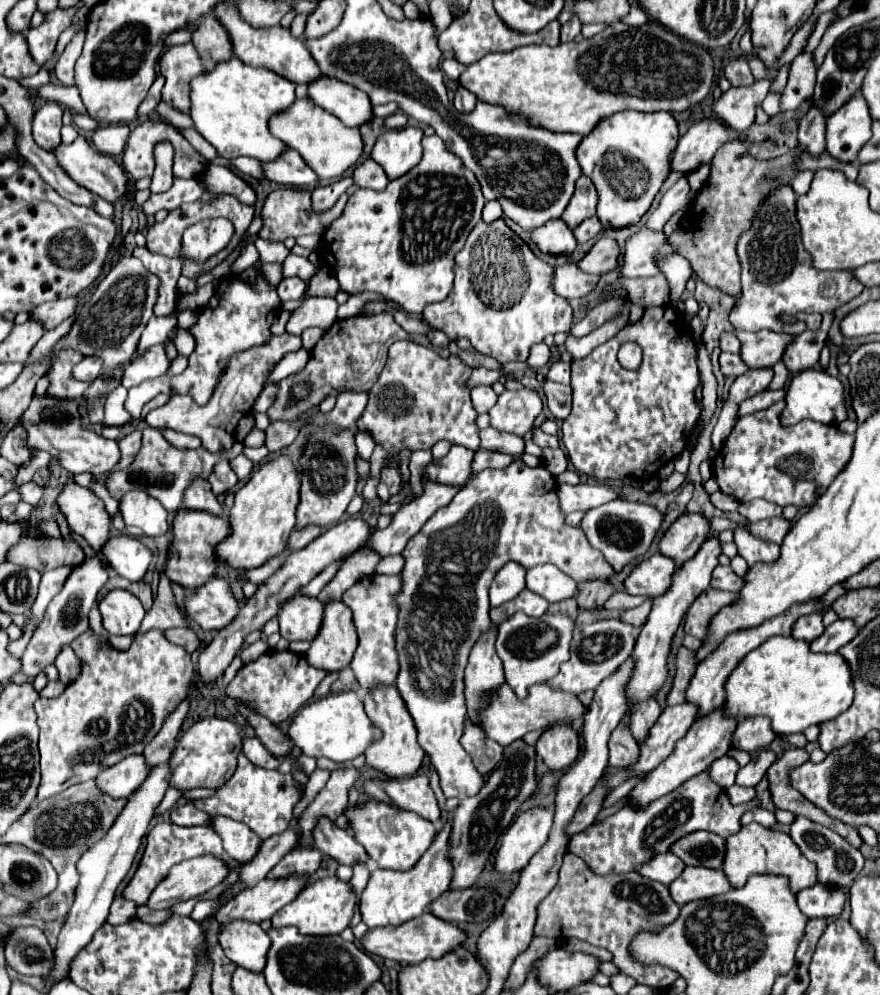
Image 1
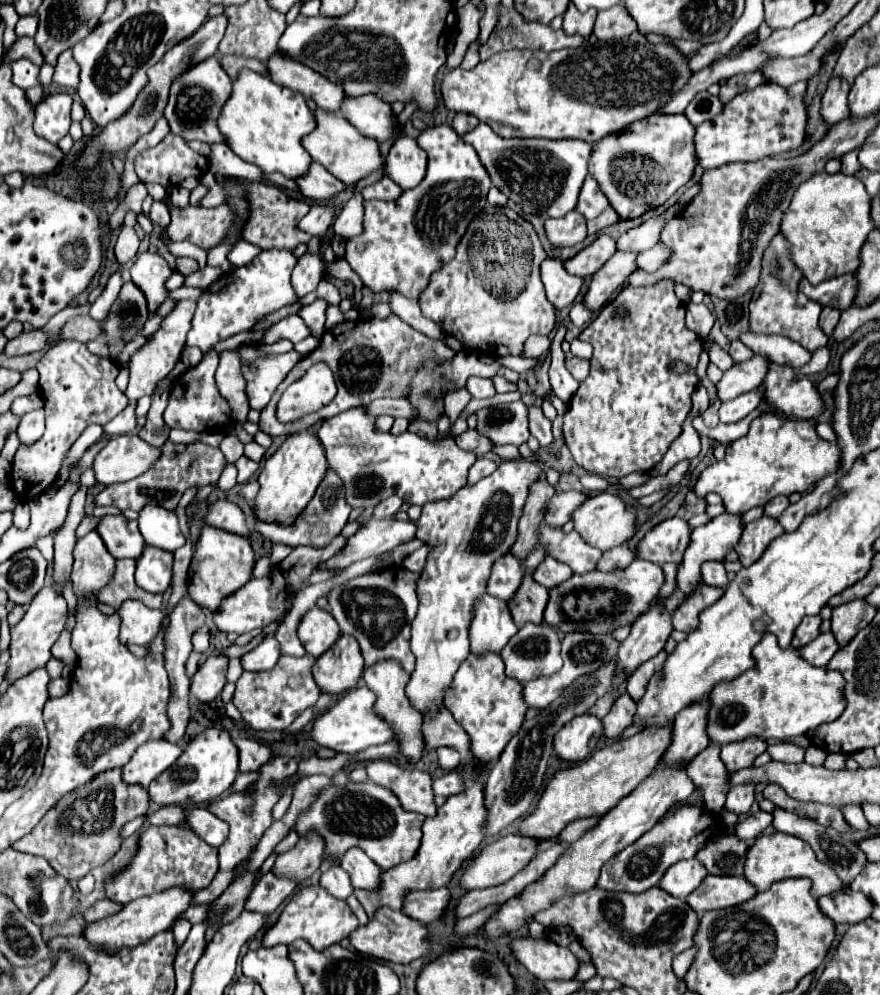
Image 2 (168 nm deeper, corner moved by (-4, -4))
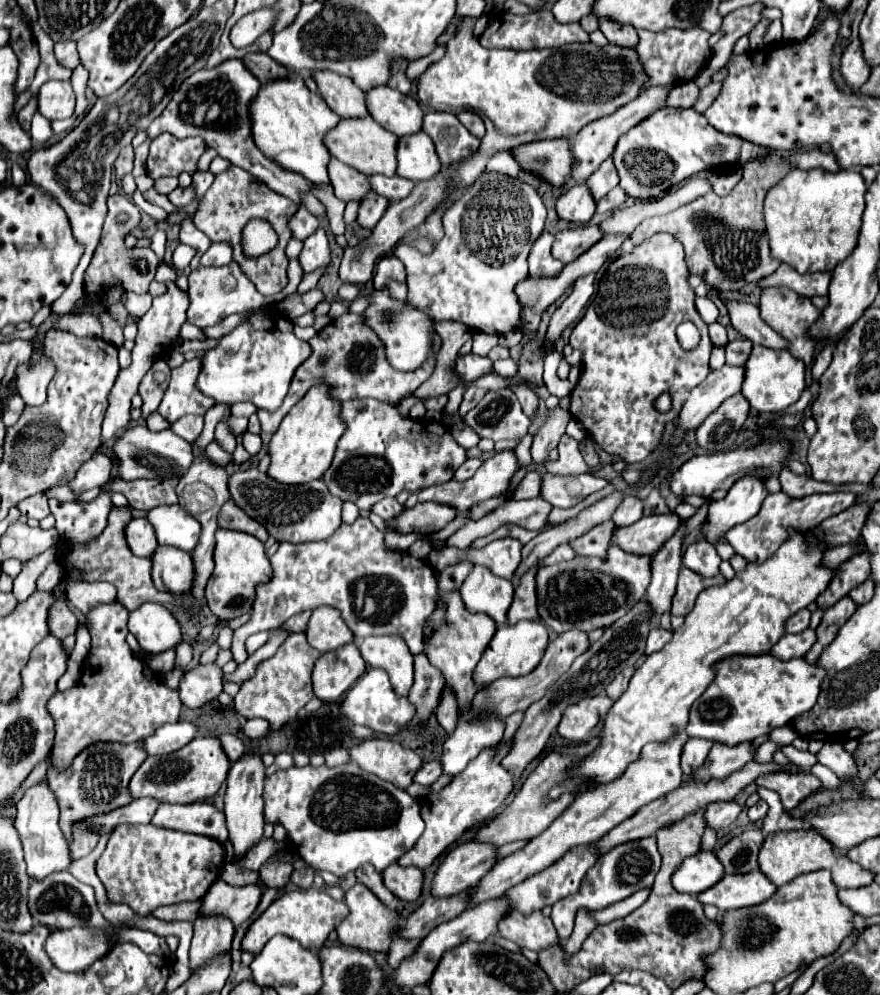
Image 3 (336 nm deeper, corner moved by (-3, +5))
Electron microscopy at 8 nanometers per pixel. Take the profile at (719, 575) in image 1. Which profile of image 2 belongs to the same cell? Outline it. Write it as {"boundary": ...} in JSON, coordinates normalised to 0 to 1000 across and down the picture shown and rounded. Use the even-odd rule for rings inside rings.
{"boundary":[[[800,565],[798,567],[798,585],[805,589],[818,589],[825,591],[827,581],[820,565]]]}

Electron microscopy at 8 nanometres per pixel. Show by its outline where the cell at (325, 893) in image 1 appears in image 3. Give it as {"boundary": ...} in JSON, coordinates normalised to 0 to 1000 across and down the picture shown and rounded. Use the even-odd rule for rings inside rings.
{"boundary":[[[353,891],[353,893],[335,893],[310,906],[310,910],[283,932],[278,944],[276,944],[276,954],[285,958],[294,958],[299,950],[315,938],[326,940],[338,944],[342,950],[349,954],[363,954],[372,946],[374,938],[381,936],[381,932],[397,920],[397,912],[392,906],[381,906],[372,897]]]}

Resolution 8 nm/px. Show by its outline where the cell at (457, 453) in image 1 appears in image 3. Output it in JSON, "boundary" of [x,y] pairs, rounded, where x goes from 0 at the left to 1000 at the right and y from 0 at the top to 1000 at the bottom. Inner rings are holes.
{"boundary":[[[397,401],[388,405],[385,417],[392,425],[392,435],[385,441],[378,467],[369,475],[367,483],[374,487],[374,493],[381,499],[385,499],[388,504],[401,504],[410,514],[422,512],[424,506],[435,499],[451,499],[456,493],[472,495],[490,487],[508,485],[531,461],[531,453],[519,447],[519,443],[515,443],[506,427],[458,419],[449,407],[440,407],[428,401]]]}

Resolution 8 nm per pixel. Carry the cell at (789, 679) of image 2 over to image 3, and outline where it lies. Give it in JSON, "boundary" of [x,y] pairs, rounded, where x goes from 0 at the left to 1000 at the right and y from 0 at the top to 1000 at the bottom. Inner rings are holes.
{"boundary":[[[876,656],[869,658],[835,658],[824,664],[817,664],[813,668],[815,680],[803,690],[803,694],[788,707],[788,713],[783,717],[783,727],[778,735],[783,741],[799,741],[824,749],[840,749],[842,745],[856,745],[863,739],[872,739],[874,731],[890,731],[897,729],[899,723],[908,721],[910,717],[917,717],[928,707],[928,701],[933,696],[933,686],[938,682],[938,672],[928,666],[919,666],[915,662],[897,662],[888,664],[878,660]]]}

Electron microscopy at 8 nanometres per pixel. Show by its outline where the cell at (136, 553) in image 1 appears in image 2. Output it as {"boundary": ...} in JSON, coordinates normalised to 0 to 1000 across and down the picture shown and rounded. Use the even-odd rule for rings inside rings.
{"boundary":[[[166,549],[155,565],[157,589],[161,589],[166,595],[173,597],[189,595],[195,585],[195,567],[198,567],[198,557]]]}

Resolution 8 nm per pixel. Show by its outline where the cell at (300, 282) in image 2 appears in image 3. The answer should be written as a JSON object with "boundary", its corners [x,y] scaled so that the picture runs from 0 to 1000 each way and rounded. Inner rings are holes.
{"boundary":[[[360,230],[353,238],[347,240],[344,252],[340,256],[340,264],[347,274],[374,266],[374,242],[367,230]]]}

